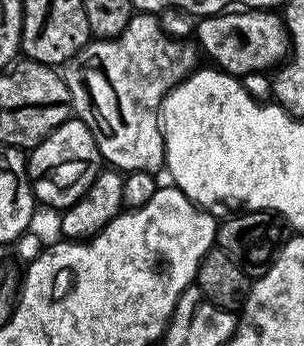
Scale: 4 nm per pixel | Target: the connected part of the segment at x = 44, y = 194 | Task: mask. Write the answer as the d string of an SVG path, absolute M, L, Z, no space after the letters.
M70 117L27 155L30 187L38 204L64 209L70 207L103 170L99 145L82 119Z

